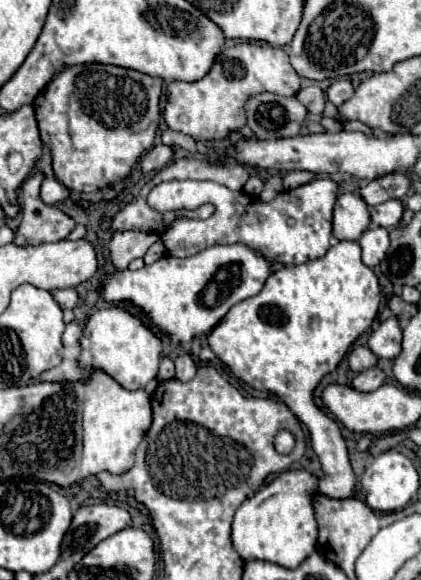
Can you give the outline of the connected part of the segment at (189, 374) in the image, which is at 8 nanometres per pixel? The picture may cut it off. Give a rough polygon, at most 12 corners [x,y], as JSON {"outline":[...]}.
{"outline":[[189,354],[177,356],[177,380],[187,382],[197,366]]}

